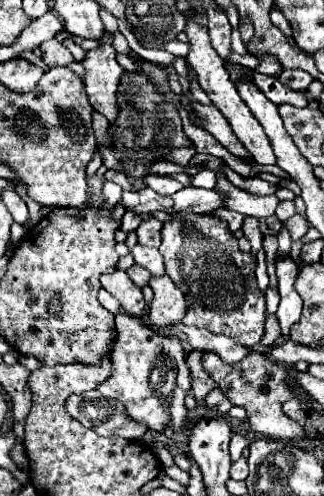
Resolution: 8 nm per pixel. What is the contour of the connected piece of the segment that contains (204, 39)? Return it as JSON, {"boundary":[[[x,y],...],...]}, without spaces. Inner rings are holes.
{"boundary":[[[186,17],[186,33],[188,33],[188,43],[190,43],[190,53],[188,53],[186,59],[196,69],[200,87],[208,93],[208,97],[218,107],[218,111],[228,119],[234,135],[248,149],[248,153],[254,157],[254,161],[260,163],[260,165],[276,165],[276,155],[272,151],[272,145],[268,143],[268,137],[264,135],[264,129],[260,127],[260,123],[256,123],[256,119],[252,119],[252,113],[248,111],[248,107],[244,107],[244,101],[240,99],[240,95],[236,91],[236,85],[230,81],[230,75],[224,69],[224,59],[220,59],[218,53],[210,45],[210,37],[208,37],[206,27],[198,25],[196,21]]]}

